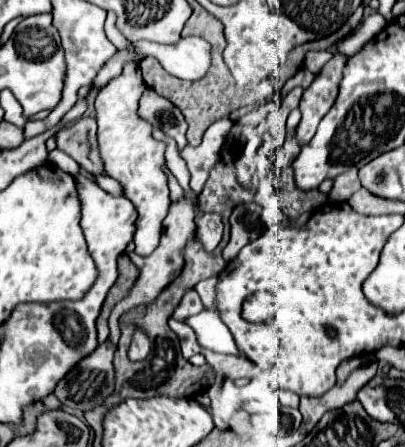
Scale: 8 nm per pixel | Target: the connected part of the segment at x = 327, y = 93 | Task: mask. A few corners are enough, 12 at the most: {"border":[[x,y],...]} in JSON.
{"border":[[333,54],[299,104],[301,146],[337,98],[347,56]]}

